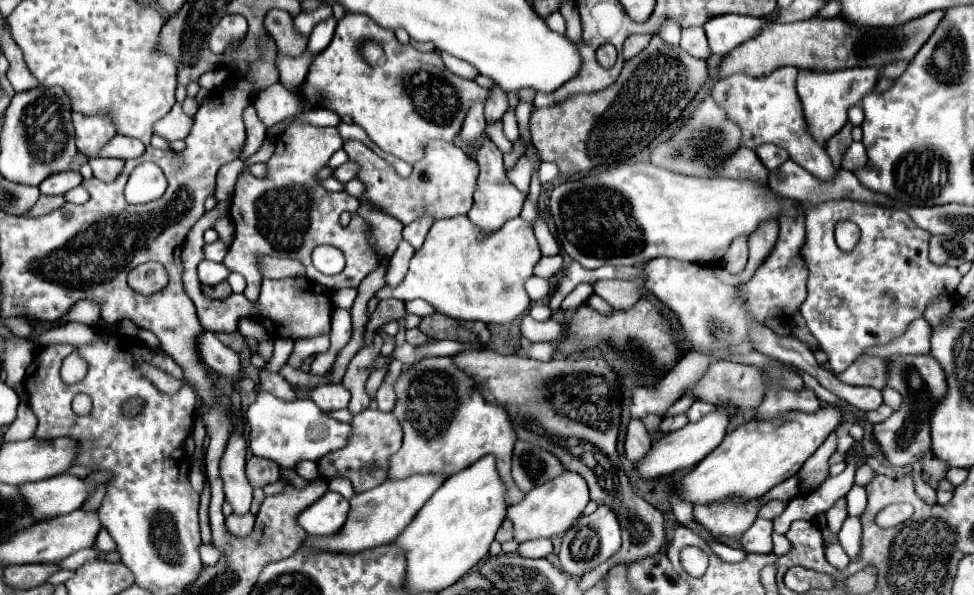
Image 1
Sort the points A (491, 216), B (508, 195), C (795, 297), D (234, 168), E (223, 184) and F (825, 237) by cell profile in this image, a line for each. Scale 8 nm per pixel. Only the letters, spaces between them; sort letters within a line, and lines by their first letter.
A B
C
D E
F

